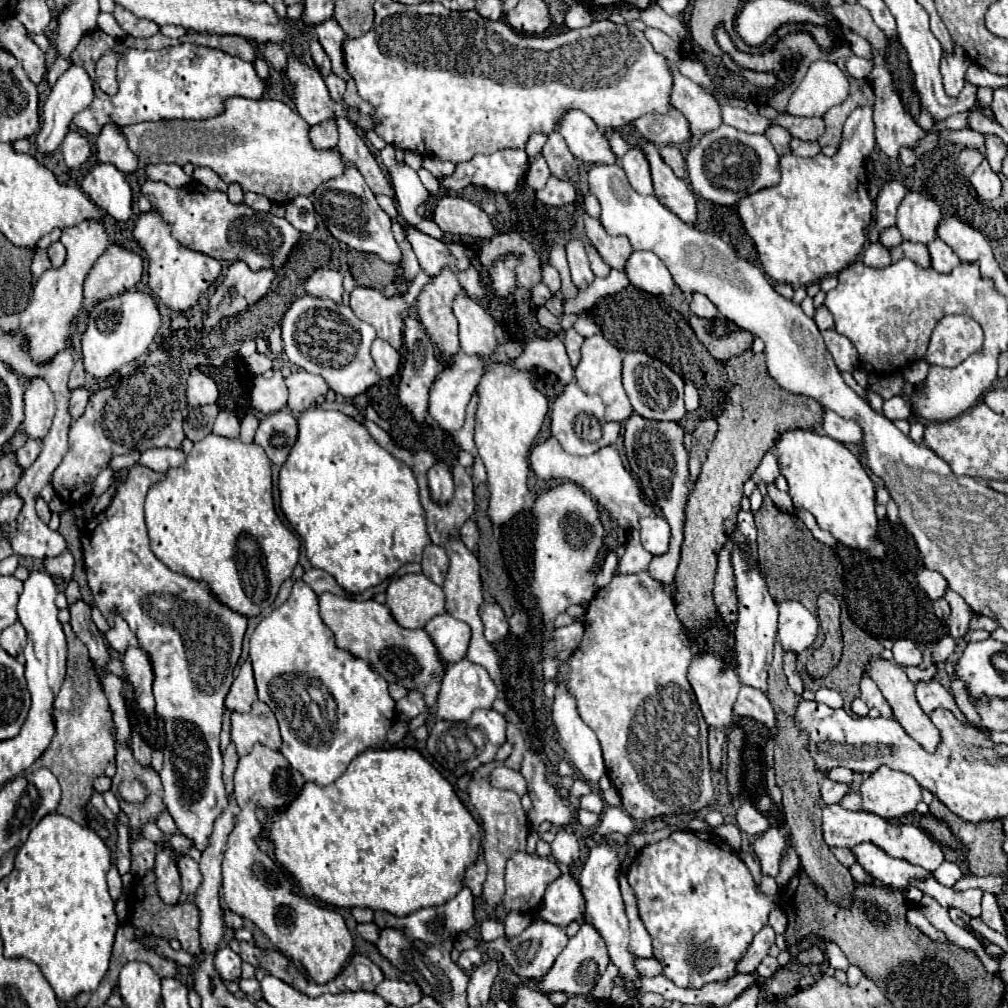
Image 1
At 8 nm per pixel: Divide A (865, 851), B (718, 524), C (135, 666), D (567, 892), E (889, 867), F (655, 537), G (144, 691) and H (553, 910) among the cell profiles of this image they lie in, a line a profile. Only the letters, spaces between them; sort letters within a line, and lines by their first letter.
A E
B
C G
D H
F

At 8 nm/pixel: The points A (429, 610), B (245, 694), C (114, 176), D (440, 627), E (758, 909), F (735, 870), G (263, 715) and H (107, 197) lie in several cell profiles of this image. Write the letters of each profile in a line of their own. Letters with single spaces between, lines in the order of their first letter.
A
B
C H
D
E F
G

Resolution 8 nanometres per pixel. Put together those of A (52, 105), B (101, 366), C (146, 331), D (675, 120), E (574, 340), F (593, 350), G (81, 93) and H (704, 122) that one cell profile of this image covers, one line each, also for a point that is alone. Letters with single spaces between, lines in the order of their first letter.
A G
B C
D
E
F
H

